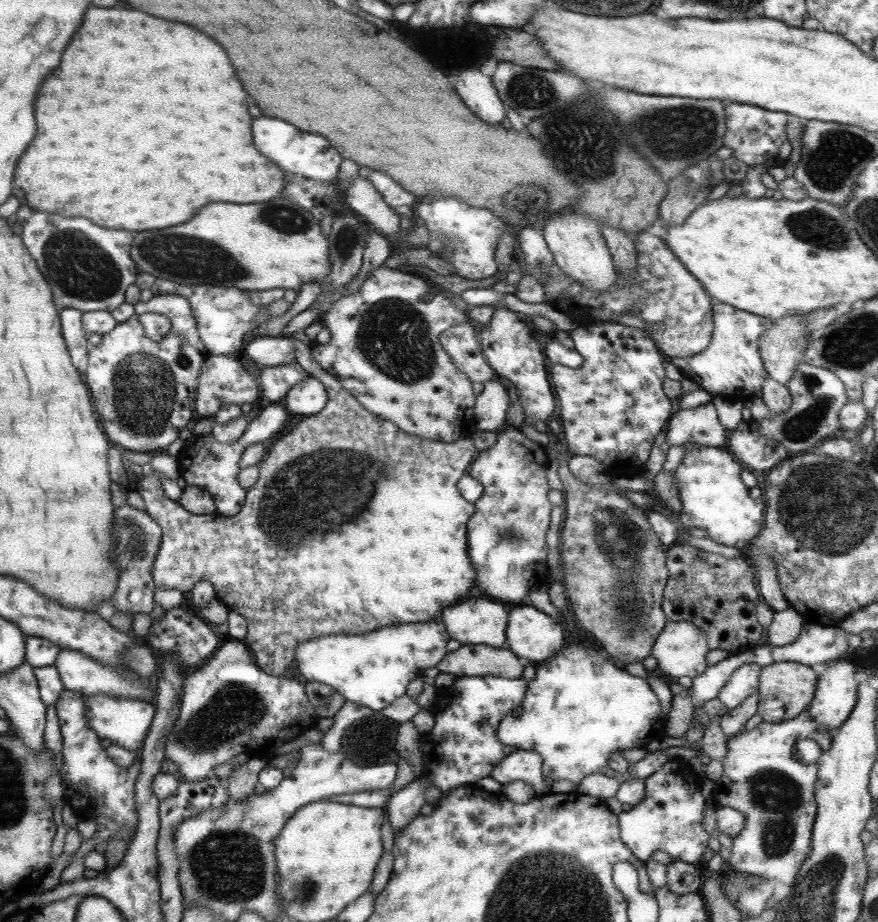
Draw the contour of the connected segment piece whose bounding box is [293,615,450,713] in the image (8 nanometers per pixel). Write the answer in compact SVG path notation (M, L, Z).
M439 615L432 620L381 628L375 632L355 636L321 636L297 644L293 669L301 673L306 681L325 684L336 690L345 701L360 704L378 712L390 705L393 699L405 695L405 686L414 678L421 677L426 668L433 668L445 656L445 644L449 640Z

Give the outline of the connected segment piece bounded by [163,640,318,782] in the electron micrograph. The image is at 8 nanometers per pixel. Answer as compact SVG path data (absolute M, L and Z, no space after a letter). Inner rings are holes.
M239 640L224 641L216 648L216 651L208 658L208 660L201 664L201 667L195 669L192 673L187 674L183 682L181 682L179 712L177 712L177 716L175 716L175 722L173 722L171 730L169 730L169 734L165 736L163 756L177 765L176 774L182 776L183 781L197 782L212 775L213 767L229 762L235 756L239 756L239 754L246 754L249 759L254 760L271 760L275 756L273 747L280 742L297 739L303 732L305 732L305 730L308 731L313 728L314 724L317 723L317 720L318 717L315 714L315 710L307 700L305 689L301 683L293 678L271 676L261 671L261 669L253 662L253 657L251 656L249 649L247 649L242 642Z

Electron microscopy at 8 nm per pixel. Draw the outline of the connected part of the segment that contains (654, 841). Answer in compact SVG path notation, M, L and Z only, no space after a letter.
M667 760L661 768L644 778L645 796L629 811L621 811L618 818L619 840L631 854L642 863L655 850L663 850L672 860L687 864L702 865L701 855L707 850L709 835L703 829L701 812L705 808L703 796L699 793L702 780L697 777L685 760Z

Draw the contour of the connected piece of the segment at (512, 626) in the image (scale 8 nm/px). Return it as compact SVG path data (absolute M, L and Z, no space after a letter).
M533 606L509 610L505 638L508 648L517 658L527 662L545 662L563 646L563 630L549 616Z

